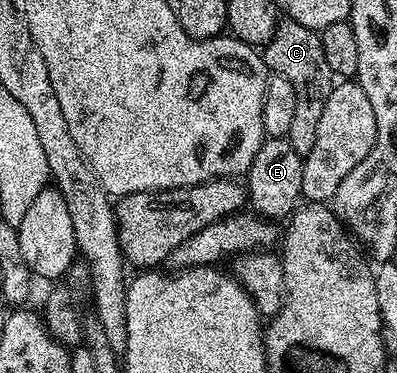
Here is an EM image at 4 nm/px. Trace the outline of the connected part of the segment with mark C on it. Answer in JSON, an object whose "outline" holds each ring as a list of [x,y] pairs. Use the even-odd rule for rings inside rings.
{"outline":[[[283,20],[277,32],[273,32],[273,40],[262,47],[261,53],[268,71],[290,78],[297,92],[297,108],[286,139],[293,144],[298,154],[305,156],[317,140],[317,123],[321,120],[321,111],[325,109],[325,100],[329,100],[329,83],[333,78],[329,64],[325,64],[325,52],[321,48],[319,34],[305,28],[305,24]]]}

